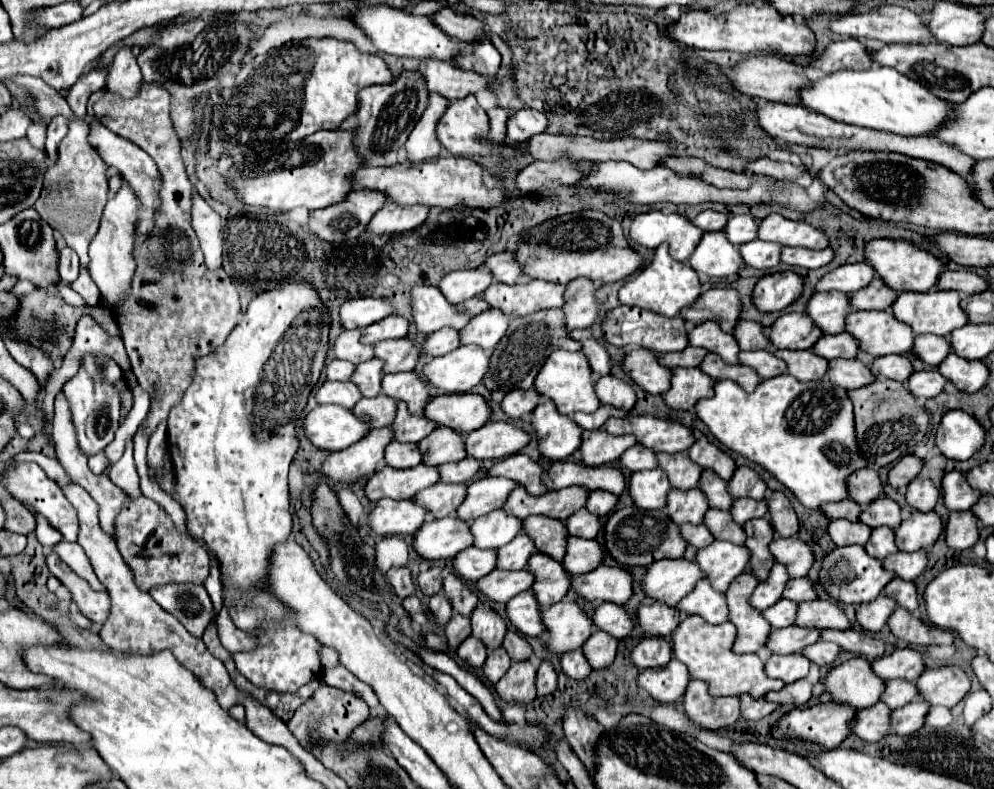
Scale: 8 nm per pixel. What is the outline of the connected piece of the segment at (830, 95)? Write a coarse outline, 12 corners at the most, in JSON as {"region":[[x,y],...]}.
{"region":[[877,64],[799,96],[837,122],[929,136],[955,108]]}

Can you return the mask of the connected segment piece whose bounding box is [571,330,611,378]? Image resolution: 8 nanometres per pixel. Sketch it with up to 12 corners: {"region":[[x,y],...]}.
{"region":[[573,330],[593,378],[607,376],[611,360],[589,330]]}

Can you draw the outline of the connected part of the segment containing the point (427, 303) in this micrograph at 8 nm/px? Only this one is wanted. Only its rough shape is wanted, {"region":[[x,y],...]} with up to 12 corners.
{"region":[[415,286],[411,308],[417,332],[461,330],[459,314],[435,286]]}

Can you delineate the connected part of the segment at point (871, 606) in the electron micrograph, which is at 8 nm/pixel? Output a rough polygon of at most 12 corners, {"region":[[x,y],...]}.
{"region":[[879,594],[857,606],[857,622],[879,632],[895,610],[895,600]]}

